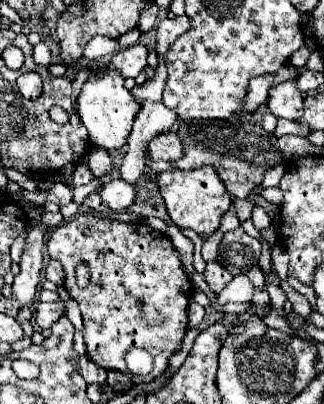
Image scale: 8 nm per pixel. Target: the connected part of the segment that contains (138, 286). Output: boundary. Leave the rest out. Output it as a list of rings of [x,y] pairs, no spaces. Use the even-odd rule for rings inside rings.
[[[78,213],[72,219],[64,221],[60,227],[52,229],[48,235],[48,257],[60,261],[64,267],[64,287],[70,297],[76,299],[84,319],[84,343],[88,347],[88,357],[104,369],[116,369],[132,375],[126,367],[126,353],[132,347],[142,347],[154,357],[154,369],[146,377],[133,375],[133,384],[148,383],[158,377],[170,363],[170,357],[182,347],[188,325],[188,303],[192,293],[192,279],[182,267],[178,251],[172,247],[172,241],[154,231],[146,223],[124,223],[110,219],[100,213]],[[78,261],[86,261],[90,267],[92,281],[86,289],[80,289],[74,281],[74,269]]]

